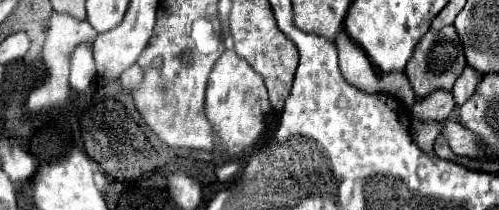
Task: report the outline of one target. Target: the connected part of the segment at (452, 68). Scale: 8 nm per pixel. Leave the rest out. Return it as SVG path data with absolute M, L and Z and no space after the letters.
M449 25L449 27L445 27L437 33L429 31L425 37L421 37L421 41L417 43L417 47L413 51L413 57L409 59L409 63L405 67L405 75L409 77L409 83L415 91L415 95L425 97L425 95L429 95L431 91L437 91L437 89L451 91L455 79L461 75L463 69L465 69L463 47L461 47L461 41L457 37L455 27Z

